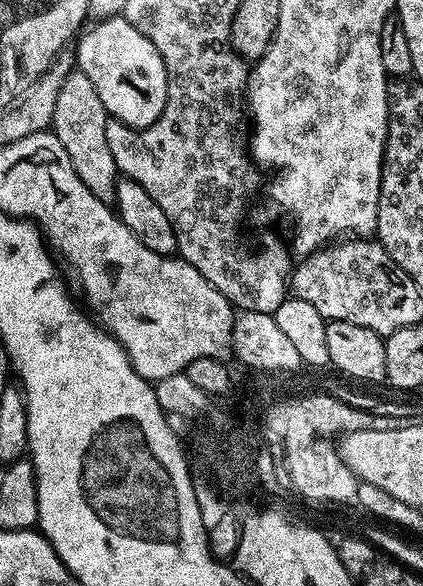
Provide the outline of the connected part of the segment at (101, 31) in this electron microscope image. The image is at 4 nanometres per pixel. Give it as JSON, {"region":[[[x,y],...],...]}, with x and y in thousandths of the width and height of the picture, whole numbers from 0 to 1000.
{"region":[[[291,27],[241,31],[217,41],[220,46],[213,43],[180,67],[180,118],[199,123],[206,137],[225,143],[225,157],[234,157],[234,171],[243,171],[243,184],[260,203],[317,222],[366,212],[395,171],[395,123],[385,96],[376,96],[366,75],[357,75],[357,68],[348,68],[348,61],[338,61],[338,55]]]}

